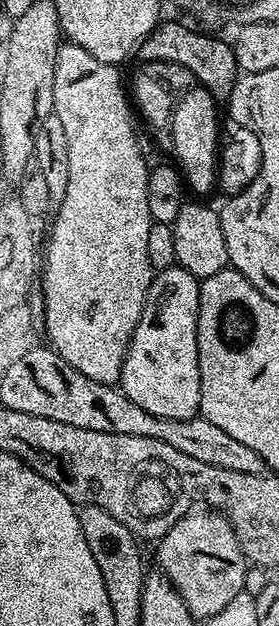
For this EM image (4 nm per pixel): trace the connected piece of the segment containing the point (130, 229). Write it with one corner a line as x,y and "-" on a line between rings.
61,44
54,71
53,103
68,140
70,179
66,183
66,195
55,210
48,246
42,249
42,320
48,332
47,344
62,355
74,371
80,371
87,379
113,386
119,382
120,368
134,335
134,327
138,327
138,319
142,319
146,291
150,291
154,276
146,255
150,227
154,224
150,203
146,203
150,165
144,162
144,153
136,142
136,129
132,126
134,109
125,82
124,85
120,82
120,71
115,65
94,59
94,55
82,47

